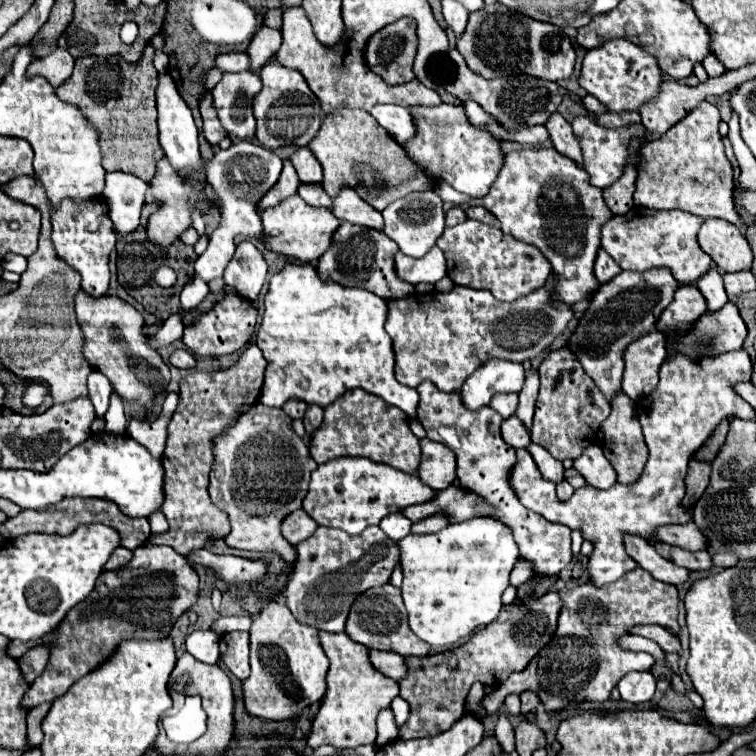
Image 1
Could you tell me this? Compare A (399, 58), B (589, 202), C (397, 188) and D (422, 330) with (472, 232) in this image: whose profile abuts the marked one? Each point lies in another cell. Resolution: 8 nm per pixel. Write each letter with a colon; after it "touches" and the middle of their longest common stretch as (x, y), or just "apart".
A: apart
B: touches (527, 243)
C: apart
D: touches (499, 299)

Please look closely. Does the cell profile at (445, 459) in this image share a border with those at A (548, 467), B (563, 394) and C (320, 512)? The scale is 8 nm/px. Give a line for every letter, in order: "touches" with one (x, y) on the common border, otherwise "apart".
A: apart
B: apart
C: touches (425, 483)

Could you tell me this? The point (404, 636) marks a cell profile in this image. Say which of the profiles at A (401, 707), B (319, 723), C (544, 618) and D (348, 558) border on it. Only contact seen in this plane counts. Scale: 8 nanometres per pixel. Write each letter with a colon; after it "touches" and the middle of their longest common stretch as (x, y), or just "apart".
A: apart
B: touches (356, 641)
C: touches (416, 656)
D: touches (356, 597)

